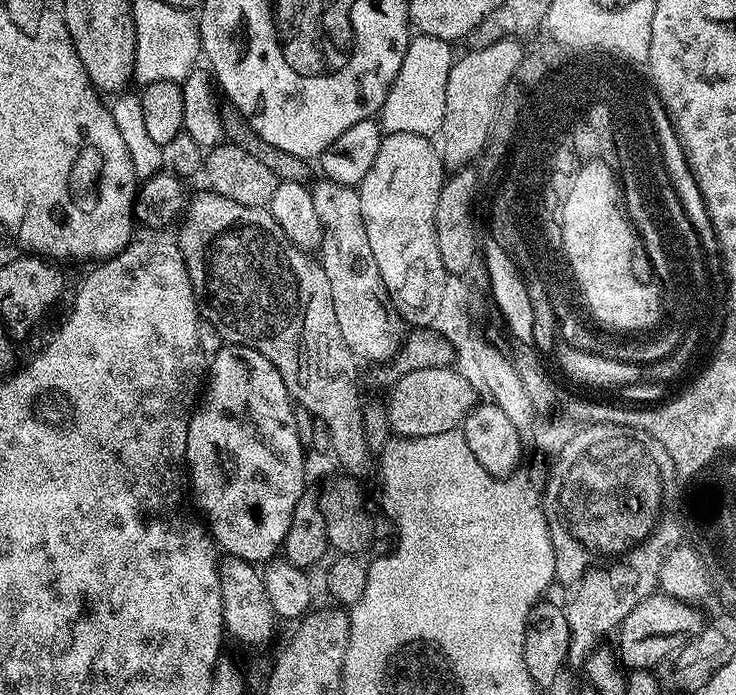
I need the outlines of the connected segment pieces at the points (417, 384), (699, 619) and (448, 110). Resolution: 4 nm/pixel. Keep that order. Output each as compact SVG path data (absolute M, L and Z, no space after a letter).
M455 367L434 370L414 370L401 376L391 385L392 393L386 399L390 426L396 436L425 436L426 434L446 434L457 431L463 425L478 403L478 389L469 377L462 375Z
M653 594L638 602L638 606L626 614L618 629L618 659L621 665L628 670L652 670L675 656L676 651L689 644L705 627L706 619L695 606L695 603L665 594Z
M512 38L499 40L485 48L472 48L453 63L446 82L445 113L438 133L438 147L449 173L469 167L479 151L487 146L487 135L497 114L500 95L526 55L526 48L520 44L523 43Z

